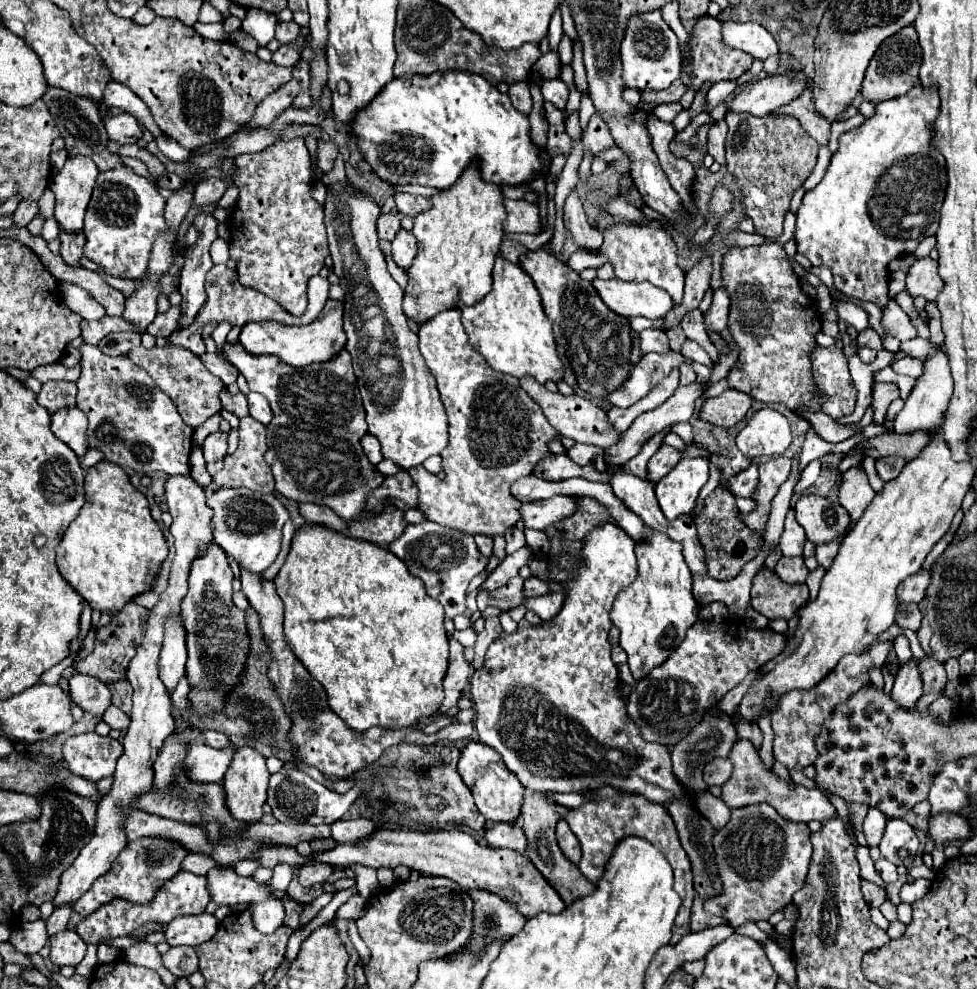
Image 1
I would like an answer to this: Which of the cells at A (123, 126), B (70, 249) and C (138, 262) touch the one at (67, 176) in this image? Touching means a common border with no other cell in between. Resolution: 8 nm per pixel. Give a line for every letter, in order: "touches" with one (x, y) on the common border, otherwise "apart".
A: apart
B: touches (73, 233)
C: touches (88, 201)

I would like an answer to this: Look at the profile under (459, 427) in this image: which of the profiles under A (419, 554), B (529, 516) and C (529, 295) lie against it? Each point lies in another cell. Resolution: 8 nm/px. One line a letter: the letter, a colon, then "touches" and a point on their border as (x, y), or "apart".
A: touches (450, 527)
B: touches (518, 510)
C: touches (480, 351)

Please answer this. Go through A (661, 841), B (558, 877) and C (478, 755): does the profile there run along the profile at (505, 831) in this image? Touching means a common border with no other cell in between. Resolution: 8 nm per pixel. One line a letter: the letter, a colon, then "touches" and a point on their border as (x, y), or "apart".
A: apart
B: touches (524, 834)
C: touches (506, 822)

